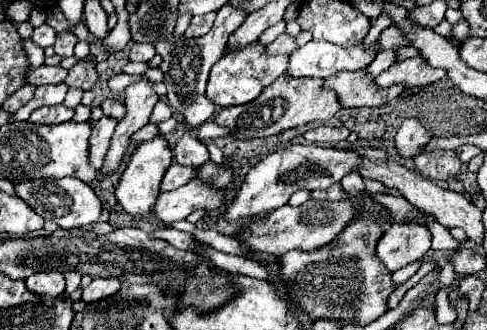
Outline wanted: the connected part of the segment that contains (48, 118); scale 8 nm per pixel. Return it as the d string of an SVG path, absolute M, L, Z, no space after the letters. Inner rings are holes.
M59 104L59 106L35 110L31 114L29 122L33 122L33 124L61 124L61 122L69 122L73 118L73 114L75 114L73 108L65 108L63 104Z

